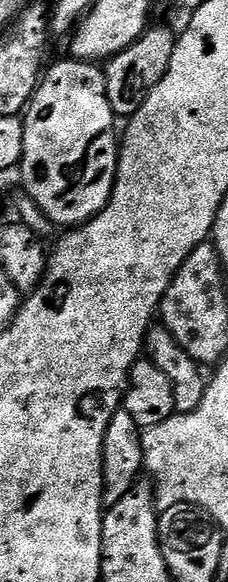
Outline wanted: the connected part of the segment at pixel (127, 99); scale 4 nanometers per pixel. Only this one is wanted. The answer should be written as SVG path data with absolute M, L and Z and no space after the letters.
M153 24L144 30L137 41L130 43L118 55L108 58L103 66L106 79L106 95L110 99L110 107L116 113L117 118L127 119L132 117L142 103L162 83L162 75L166 75L166 67L170 67L170 59L174 55L177 34L171 33L164 25Z

